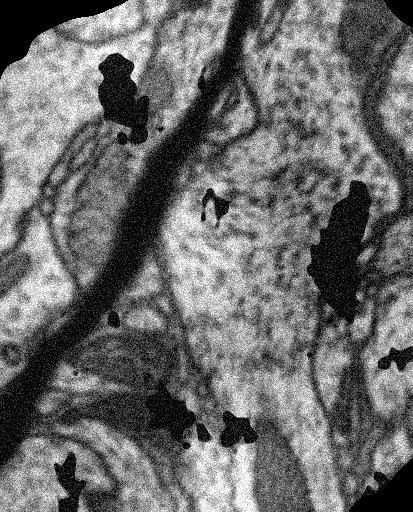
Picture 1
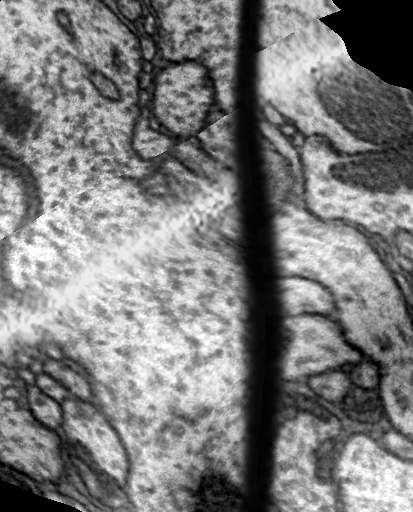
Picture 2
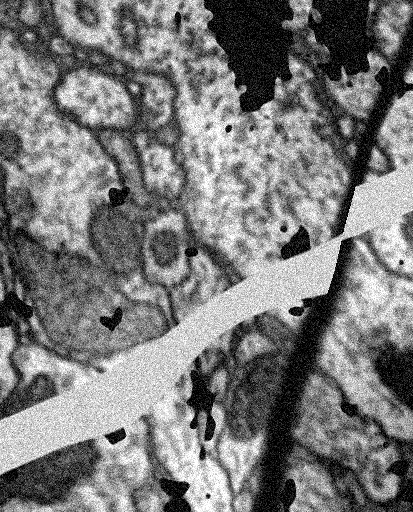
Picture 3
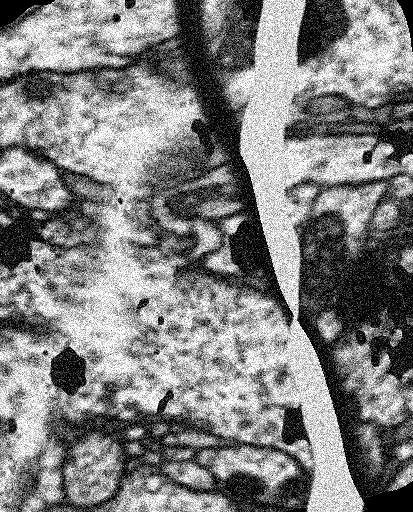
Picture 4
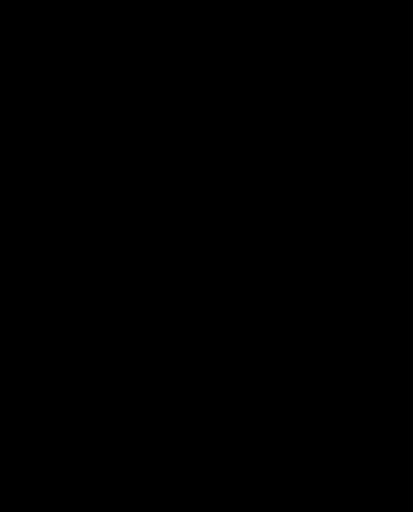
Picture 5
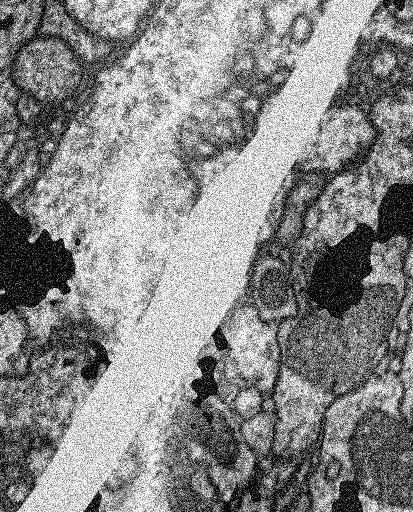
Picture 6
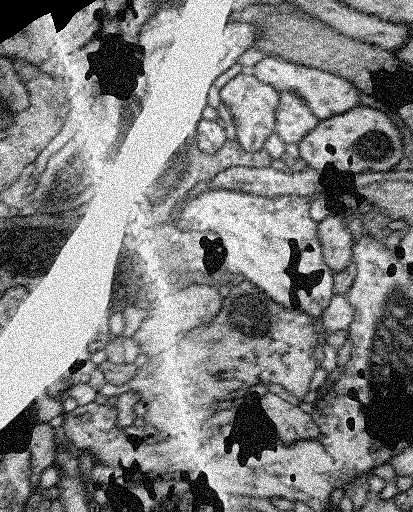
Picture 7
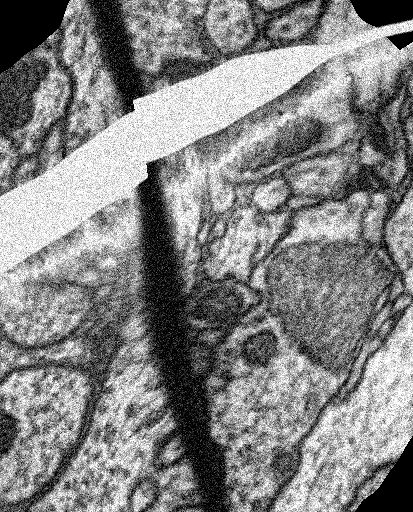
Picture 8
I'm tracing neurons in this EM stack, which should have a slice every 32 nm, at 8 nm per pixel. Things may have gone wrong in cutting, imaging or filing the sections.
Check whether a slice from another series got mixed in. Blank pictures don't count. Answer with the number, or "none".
7

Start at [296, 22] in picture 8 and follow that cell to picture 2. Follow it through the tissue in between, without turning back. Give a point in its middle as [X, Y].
[393, 442]

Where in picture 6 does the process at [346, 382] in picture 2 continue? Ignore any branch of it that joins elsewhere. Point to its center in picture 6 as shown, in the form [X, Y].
[200, 486]

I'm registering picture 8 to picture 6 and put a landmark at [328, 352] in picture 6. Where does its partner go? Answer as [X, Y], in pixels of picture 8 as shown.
[329, 277]

